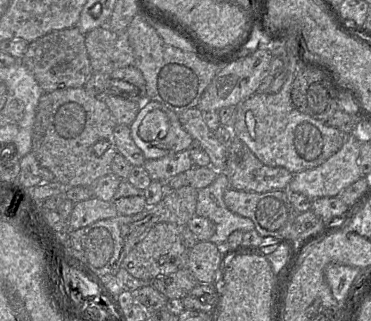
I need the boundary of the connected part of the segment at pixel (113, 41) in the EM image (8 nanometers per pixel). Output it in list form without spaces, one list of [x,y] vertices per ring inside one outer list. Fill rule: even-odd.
[[[107,24],[93,29],[85,35],[85,46],[93,72],[109,75],[113,71],[134,65],[134,52],[126,34],[111,30]]]

